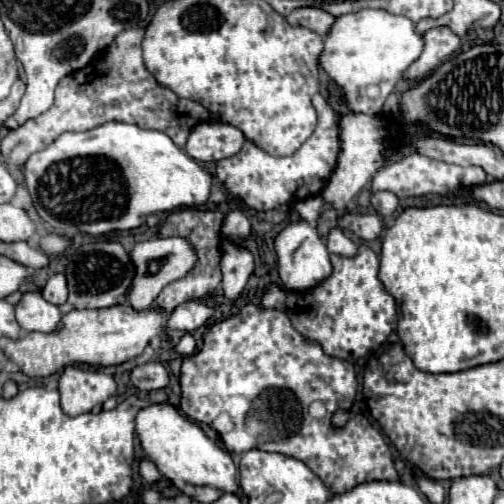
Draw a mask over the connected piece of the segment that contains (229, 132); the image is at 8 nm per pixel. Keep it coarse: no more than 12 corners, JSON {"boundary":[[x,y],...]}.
{"boundary":[[222,120],[200,122],[186,154],[218,162],[240,152],[244,134]]}

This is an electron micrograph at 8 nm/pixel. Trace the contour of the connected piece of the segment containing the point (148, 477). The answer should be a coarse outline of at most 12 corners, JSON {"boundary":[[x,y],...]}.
{"boundary":[[148,458],[138,462],[138,472],[146,482],[160,480],[158,468]]}

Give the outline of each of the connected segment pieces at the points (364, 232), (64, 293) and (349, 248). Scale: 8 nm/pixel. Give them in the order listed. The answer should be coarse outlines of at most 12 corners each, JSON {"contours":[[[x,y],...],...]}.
{"contours":[[[346,212],[338,226],[362,240],[382,232],[382,220],[374,214]],[[54,274],[42,296],[46,302],[64,304],[68,286],[64,274]],[[340,228],[326,236],[328,252],[354,256],[358,246]]]}

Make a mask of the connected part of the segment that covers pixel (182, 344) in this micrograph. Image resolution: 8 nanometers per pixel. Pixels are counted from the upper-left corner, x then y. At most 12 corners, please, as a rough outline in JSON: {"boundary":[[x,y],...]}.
{"boundary":[[190,334],[178,340],[174,346],[178,354],[190,354],[196,348],[196,342]]}

